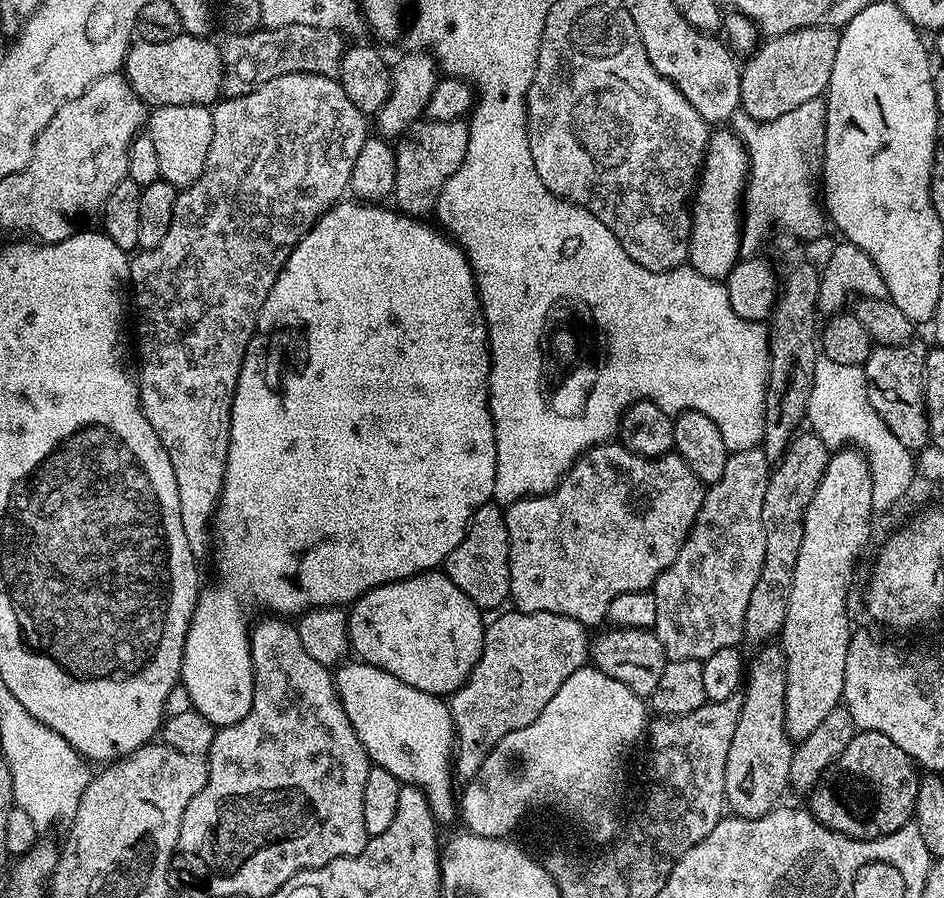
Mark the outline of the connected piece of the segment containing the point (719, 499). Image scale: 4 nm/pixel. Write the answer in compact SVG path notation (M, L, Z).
M763 447L731 453L722 478L705 491L696 525L688 531L678 558L656 579L654 595L658 614L654 631L668 660L702 662L717 650L735 648L744 640L746 608L750 606L750 594L754 594L754 586L758 586L758 574L762 574L762 562L766 558L762 510L769 475L770 461Z

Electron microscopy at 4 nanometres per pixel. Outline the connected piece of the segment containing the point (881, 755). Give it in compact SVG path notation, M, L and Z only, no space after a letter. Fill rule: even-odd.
M857 731L850 746L838 754L835 764L816 783L806 804L814 819L830 830L852 836L855 840L873 840L894 834L913 819L921 773L917 765L890 738L881 732Z

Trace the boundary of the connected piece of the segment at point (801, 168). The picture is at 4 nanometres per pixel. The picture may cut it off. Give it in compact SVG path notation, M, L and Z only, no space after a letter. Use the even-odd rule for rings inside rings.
M811 99L803 103L791 112L769 121L757 121L751 119L743 109L736 109L728 121L729 127L740 137L744 147L748 151L749 179L745 187L742 201L742 229L740 237L740 252L743 257L750 258L757 252L774 234L776 228L780 228L778 234L786 244L798 246L801 242L812 242L820 239L828 227L828 220L818 201L818 186L814 180L818 174L818 167L823 157L825 144L825 114L827 103L822 99Z

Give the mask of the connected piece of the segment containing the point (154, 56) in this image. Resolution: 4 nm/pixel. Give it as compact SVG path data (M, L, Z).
M187 34L175 36L166 42L140 40L129 47L128 57L124 59L123 75L128 77L138 98L152 108L187 104L215 105L222 96L224 67L220 48L209 40Z

